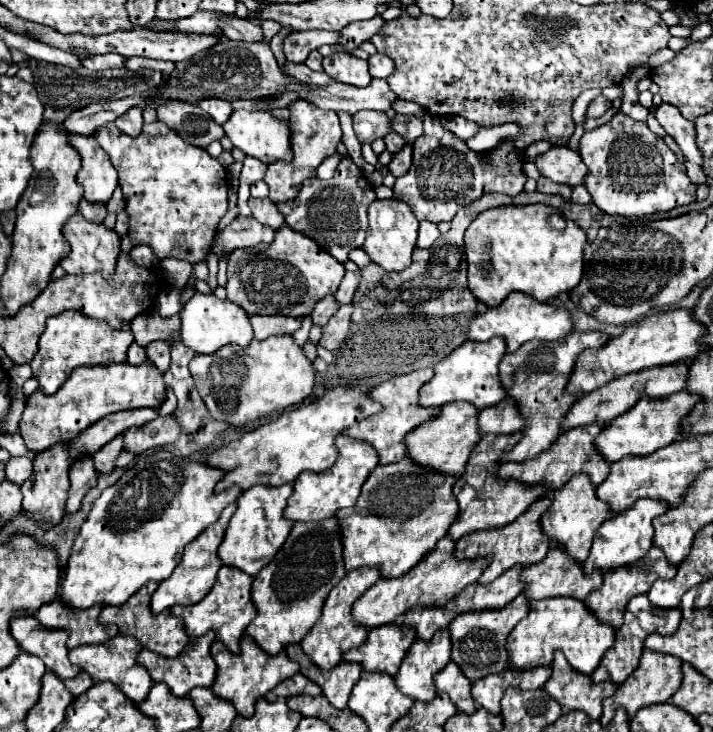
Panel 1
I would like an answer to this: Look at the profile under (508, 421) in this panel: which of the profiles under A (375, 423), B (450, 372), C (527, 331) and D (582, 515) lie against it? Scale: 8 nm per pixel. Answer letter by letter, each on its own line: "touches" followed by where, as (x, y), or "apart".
A: apart
B: touches (494, 404)
C: apart
D: apart

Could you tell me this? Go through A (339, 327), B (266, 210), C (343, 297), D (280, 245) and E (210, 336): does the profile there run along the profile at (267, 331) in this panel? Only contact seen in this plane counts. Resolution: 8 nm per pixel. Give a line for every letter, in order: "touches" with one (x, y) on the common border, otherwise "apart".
A: apart
B: apart
C: apart
D: touches (276, 314)
E: touches (251, 326)

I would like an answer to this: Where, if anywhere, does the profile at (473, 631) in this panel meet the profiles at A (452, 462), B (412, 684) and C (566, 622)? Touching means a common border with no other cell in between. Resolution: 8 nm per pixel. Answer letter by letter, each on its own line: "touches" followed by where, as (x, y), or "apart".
A: apart
B: touches (451, 643)
C: touches (511, 631)

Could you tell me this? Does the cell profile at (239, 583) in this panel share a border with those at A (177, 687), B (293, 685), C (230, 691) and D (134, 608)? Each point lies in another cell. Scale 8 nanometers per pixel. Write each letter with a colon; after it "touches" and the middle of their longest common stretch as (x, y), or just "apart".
A: touches (205, 633)
B: apart
C: touches (228, 648)
D: touches (184, 628)

